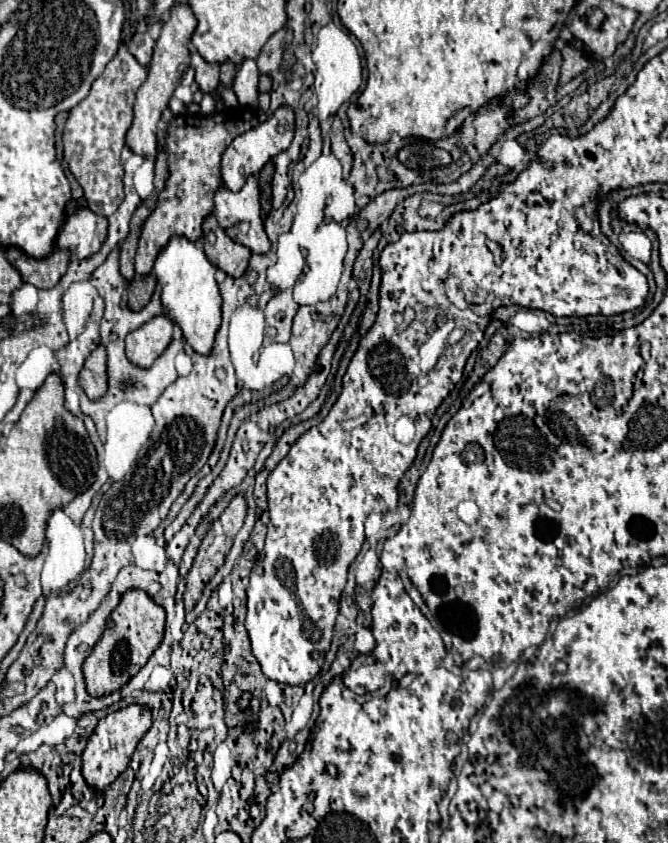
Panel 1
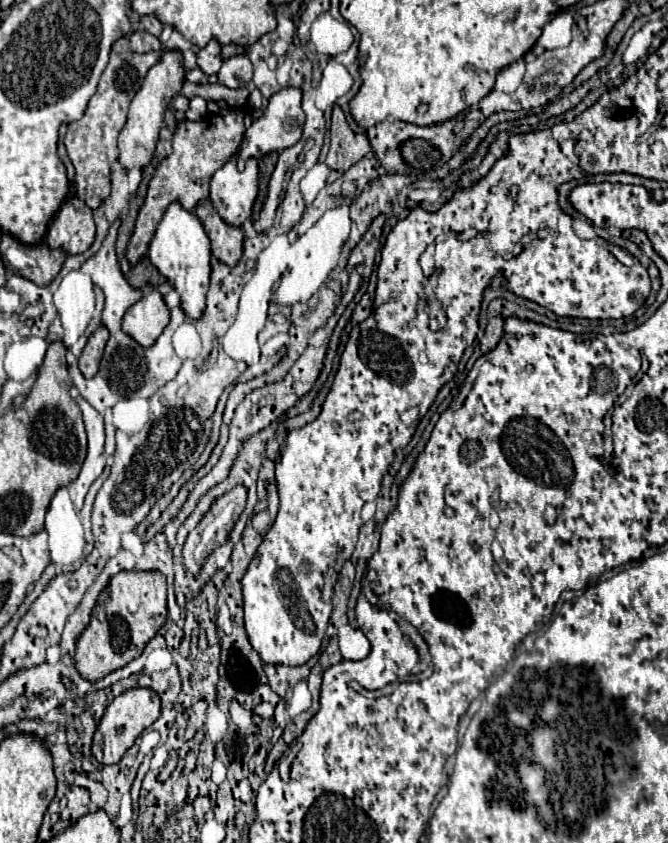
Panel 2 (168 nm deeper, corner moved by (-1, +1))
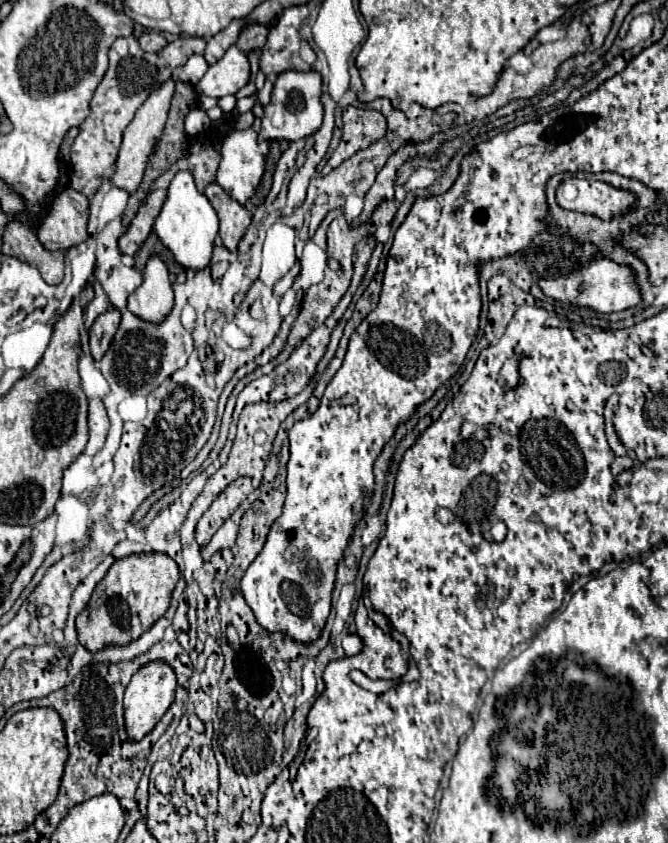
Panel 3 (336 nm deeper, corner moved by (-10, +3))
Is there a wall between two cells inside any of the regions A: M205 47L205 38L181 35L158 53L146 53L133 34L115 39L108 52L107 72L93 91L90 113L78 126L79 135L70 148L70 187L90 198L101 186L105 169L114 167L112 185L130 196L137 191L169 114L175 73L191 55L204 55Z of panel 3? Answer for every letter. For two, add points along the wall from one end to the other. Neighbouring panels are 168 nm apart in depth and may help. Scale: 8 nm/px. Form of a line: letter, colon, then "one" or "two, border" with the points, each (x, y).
A: two, border (174, 78), (165, 81), (136, 109), (121, 135), (114, 166)

